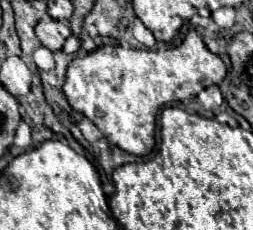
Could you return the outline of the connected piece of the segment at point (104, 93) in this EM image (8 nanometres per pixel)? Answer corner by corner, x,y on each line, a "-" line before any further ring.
190,29
180,47
172,47
166,51
132,49
132,47
124,49
120,45
104,45
84,57
74,57
68,65
62,91
68,103
72,105
72,109
86,115
112,145
132,155
148,155
156,143
154,129
156,129
158,111
168,103
194,99
202,89
210,85
218,85
224,77
226,77
226,65
222,63
222,59
212,51
208,51
202,37
194,29

